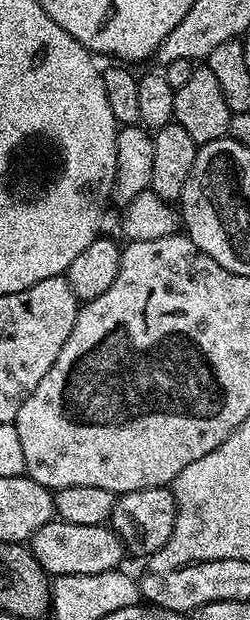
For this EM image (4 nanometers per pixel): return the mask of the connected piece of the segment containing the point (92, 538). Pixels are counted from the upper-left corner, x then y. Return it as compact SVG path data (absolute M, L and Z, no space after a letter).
M52 519L40 530L36 530L28 541L36 562L51 577L68 574L104 574L115 571L122 560L124 545L114 529L106 524L96 526L76 526L72 522Z

